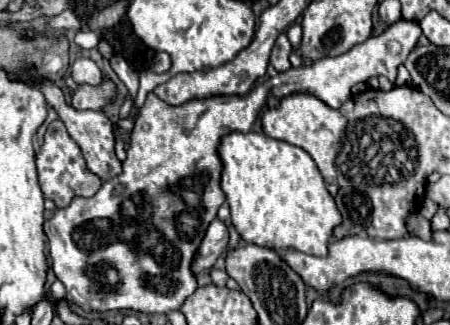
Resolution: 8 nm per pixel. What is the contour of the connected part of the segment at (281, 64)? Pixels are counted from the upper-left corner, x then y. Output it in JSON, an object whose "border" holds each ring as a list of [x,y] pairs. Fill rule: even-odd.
{"border":[[[279,35],[275,45],[273,45],[273,51],[271,51],[271,57],[269,57],[269,63],[277,69],[277,71],[289,71],[291,69],[291,63],[289,63],[289,53],[291,53],[291,43],[287,39],[287,35]]]}

